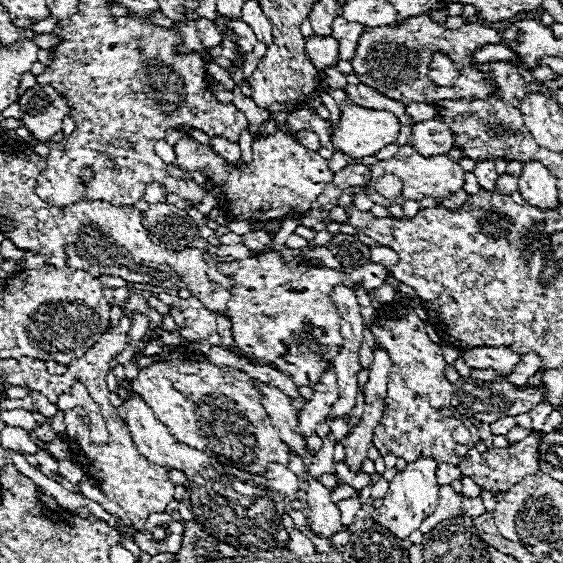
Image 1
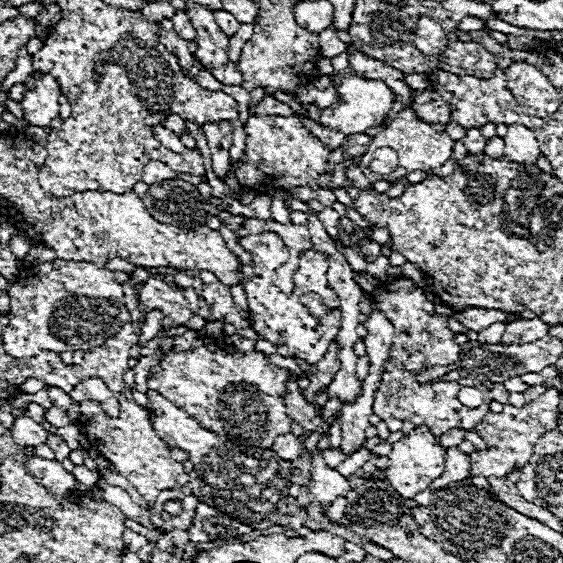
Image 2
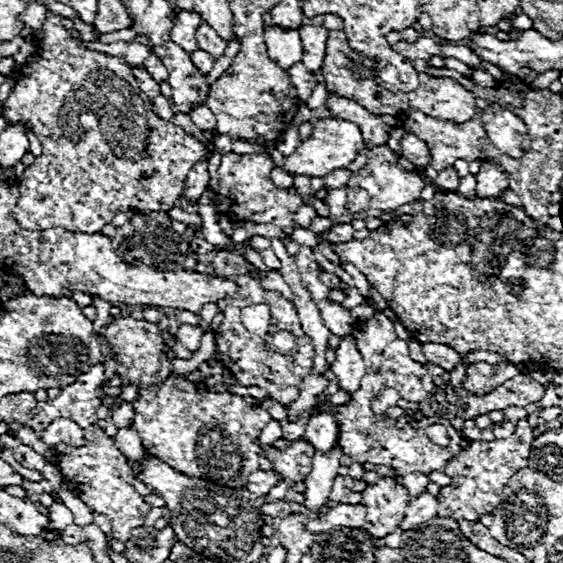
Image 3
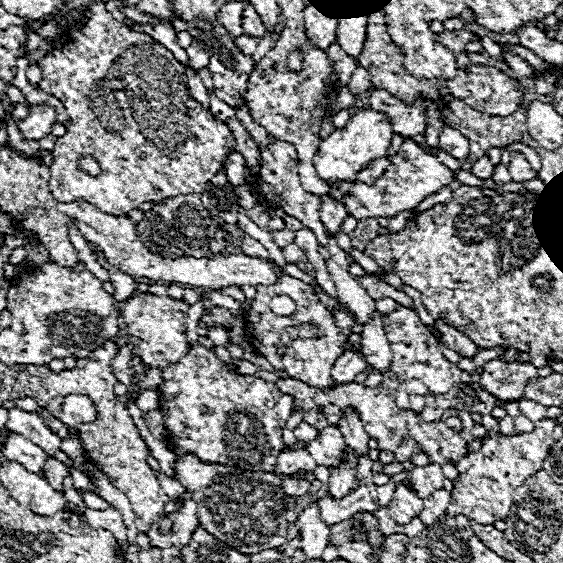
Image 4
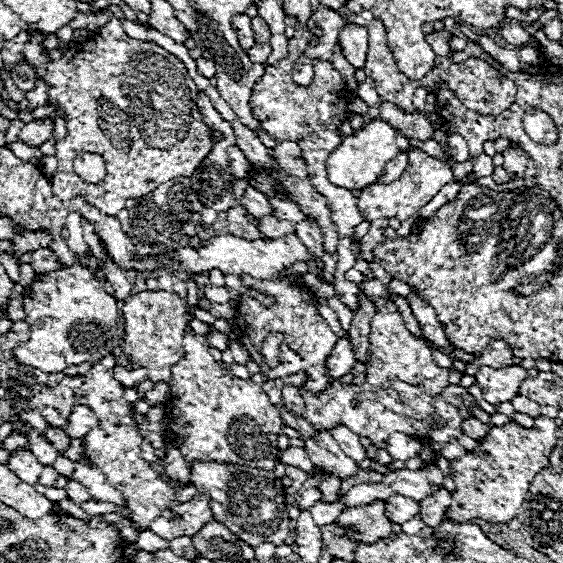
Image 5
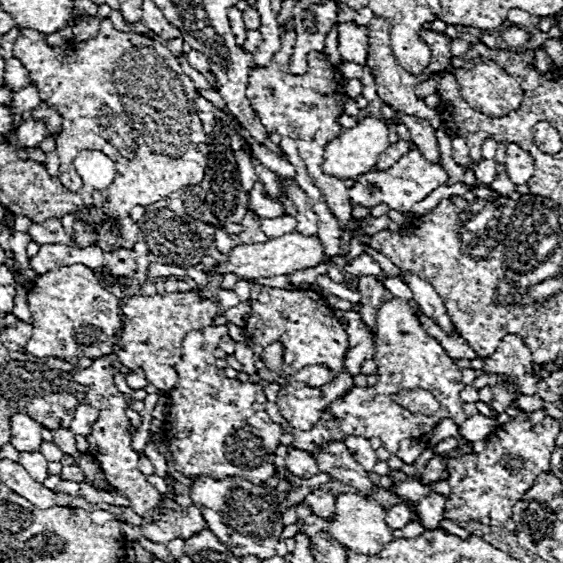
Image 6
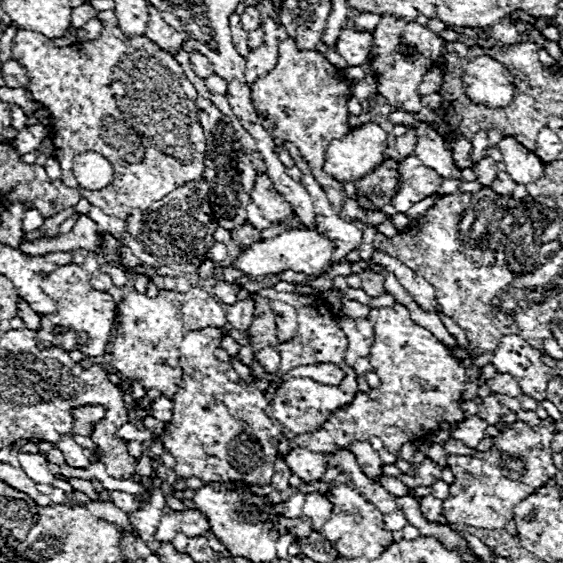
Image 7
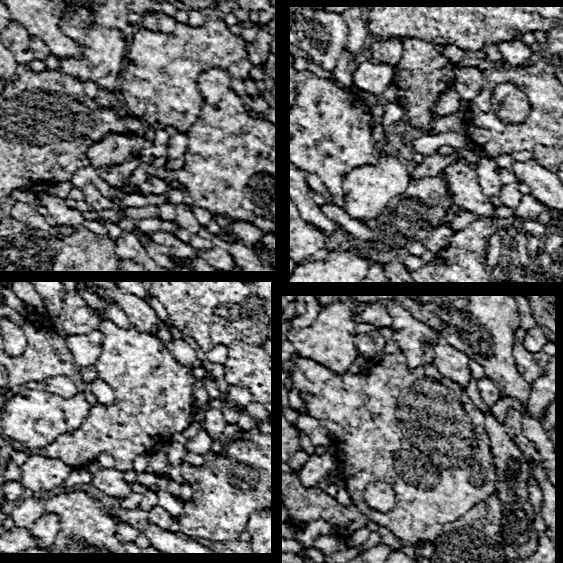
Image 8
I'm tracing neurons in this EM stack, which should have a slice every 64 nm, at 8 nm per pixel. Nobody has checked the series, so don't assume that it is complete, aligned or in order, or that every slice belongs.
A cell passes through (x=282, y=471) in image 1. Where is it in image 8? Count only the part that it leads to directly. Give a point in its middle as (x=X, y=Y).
(x=40, y=474)

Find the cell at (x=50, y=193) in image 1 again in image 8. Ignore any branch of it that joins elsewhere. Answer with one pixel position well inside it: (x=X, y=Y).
(x=412, y=428)

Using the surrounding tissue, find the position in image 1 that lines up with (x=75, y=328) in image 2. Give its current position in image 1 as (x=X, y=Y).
(x=59, y=336)

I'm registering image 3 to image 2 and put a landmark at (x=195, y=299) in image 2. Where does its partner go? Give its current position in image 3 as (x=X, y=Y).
(x=166, y=337)

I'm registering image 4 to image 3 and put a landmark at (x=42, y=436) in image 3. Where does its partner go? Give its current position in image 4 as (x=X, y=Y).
(x=57, y=410)

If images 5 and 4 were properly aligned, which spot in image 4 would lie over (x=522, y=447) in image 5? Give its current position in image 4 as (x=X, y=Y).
(x=520, y=451)

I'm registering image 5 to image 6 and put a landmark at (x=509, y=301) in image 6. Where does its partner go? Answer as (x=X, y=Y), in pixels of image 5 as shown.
(x=497, y=298)

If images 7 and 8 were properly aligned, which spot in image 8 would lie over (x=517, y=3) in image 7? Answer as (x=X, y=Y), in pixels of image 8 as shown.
(x=536, y=26)

